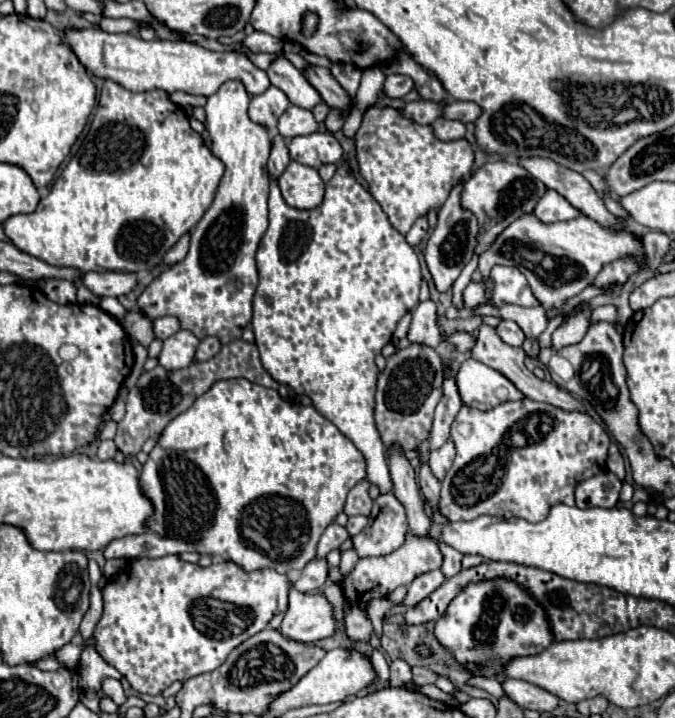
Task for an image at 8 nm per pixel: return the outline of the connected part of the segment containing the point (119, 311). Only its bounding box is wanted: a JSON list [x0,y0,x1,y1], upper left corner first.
[100,298,126,320]

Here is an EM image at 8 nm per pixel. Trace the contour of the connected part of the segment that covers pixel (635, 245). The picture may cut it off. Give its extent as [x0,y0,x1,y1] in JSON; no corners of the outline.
[478,212,644,308]

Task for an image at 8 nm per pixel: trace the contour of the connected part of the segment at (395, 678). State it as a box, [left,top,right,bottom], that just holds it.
[390,660,412,686]

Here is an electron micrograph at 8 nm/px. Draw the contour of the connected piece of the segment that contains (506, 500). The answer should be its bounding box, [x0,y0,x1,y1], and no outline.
[438,398,612,522]

